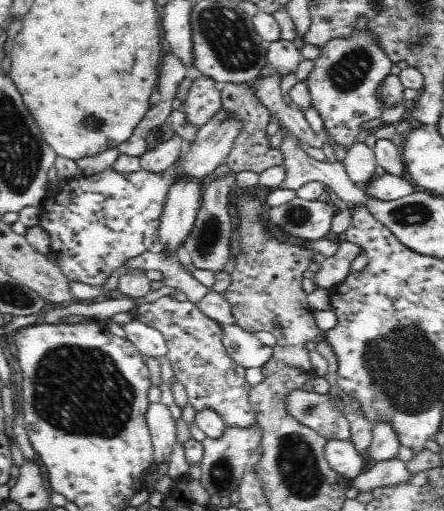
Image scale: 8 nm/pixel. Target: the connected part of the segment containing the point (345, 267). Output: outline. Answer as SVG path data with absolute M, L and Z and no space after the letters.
M347 239L338 240L337 250L323 262L315 275L311 276L317 288L332 290L350 273L350 264L359 256L361 247Z

